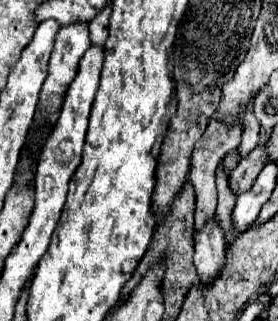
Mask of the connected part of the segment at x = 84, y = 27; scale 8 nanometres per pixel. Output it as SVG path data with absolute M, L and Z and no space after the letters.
M68 24L66 28L60 28L60 32L56 36L54 50L52 50L52 56L50 56L48 78L46 78L46 84L42 86L42 92L40 92L40 104L38 104L32 128L36 128L38 122L40 124L56 124L58 114L60 114L60 106L62 106L62 96L68 90L66 86L70 86L70 82L74 80L76 70L78 70L78 62L80 62L82 54L88 50L88 46L90 46L88 24Z

